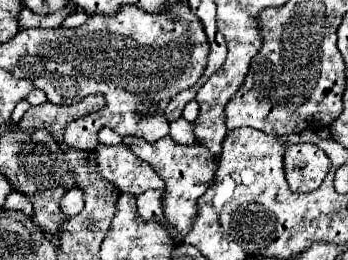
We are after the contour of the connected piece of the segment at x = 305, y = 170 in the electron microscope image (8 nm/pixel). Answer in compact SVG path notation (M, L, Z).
M293 144L287 150L285 174L293 192L313 192L321 186L331 162L313 144Z

